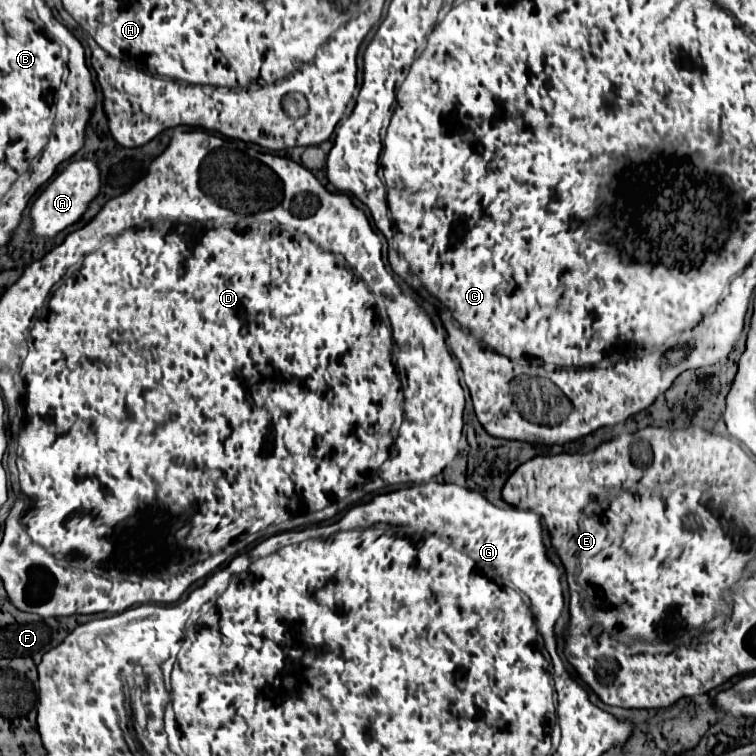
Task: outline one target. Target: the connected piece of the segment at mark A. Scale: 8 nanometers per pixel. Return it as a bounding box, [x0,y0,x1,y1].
[31,161,99,237]

